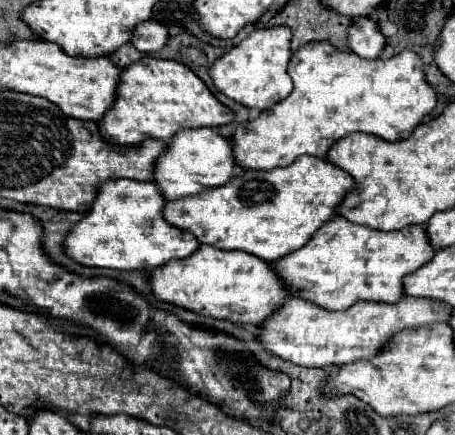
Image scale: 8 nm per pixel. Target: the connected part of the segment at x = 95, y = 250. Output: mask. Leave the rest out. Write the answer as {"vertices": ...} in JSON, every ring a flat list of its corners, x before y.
{"vertices":[[121,178,121,182,99,182,97,196,93,200,91,210,69,230,63,248,65,254,81,266,91,268,111,268,111,270,155,270,173,258,187,258,199,248,197,238,193,234,181,234,181,230,173,230,169,222,161,220,161,206,167,200,161,198,157,186,153,182,133,182]]}

